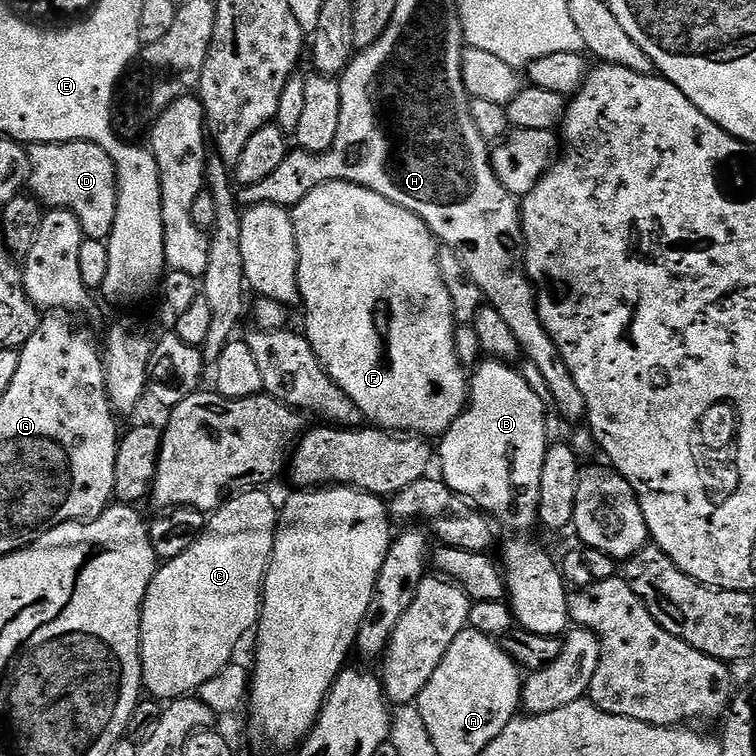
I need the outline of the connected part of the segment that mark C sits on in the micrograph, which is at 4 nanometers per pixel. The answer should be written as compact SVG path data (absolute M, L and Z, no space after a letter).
M245 490L224 501L215 512L207 517L203 531L197 535L193 544L184 554L179 554L173 560L161 563L156 569L156 576L150 582L148 593L144 599L144 607L140 609L140 661L142 662L142 688L149 697L161 702L179 700L182 696L199 693L202 682L210 682L218 670L233 663L236 647L244 635L255 629L260 619L260 602L264 594L264 576L268 573L268 563L276 541L276 526L278 523L278 504L275 504L264 490Z

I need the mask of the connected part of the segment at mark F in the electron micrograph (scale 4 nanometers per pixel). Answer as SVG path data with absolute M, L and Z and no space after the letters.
M335 180L326 182L302 202L298 202L291 209L292 221L294 222L294 234L296 235L296 249L298 250L298 286L300 287L299 303L304 304L304 328L303 335L307 336L318 362L346 390L346 394L354 406L358 406L361 417L369 425L383 428L390 432L403 432L405 434L419 434L425 438L439 438L461 413L468 404L468 390L470 387L470 376L466 369L458 362L458 354L454 346L456 329L458 327L454 318L454 310L450 302L450 290L446 290L446 282L442 282L442 270L440 269L440 248L438 241L432 232L410 210L382 198L382 194L374 194L374 190L363 188L350 182Z

